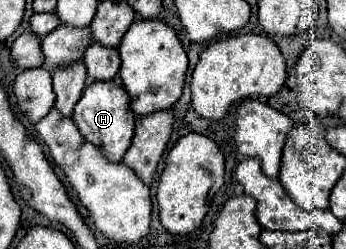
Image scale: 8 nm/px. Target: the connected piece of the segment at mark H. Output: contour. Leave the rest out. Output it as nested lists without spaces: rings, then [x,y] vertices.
[[[93,81],[85,87],[79,103],[75,105],[73,111],[73,121],[79,127],[79,131],[83,131],[83,137],[91,143],[95,143],[97,147],[103,149],[103,153],[109,157],[109,161],[119,163],[125,155],[125,151],[131,145],[133,133],[135,133],[135,113],[131,111],[129,105],[129,95],[125,91],[125,87],[117,81]]]

